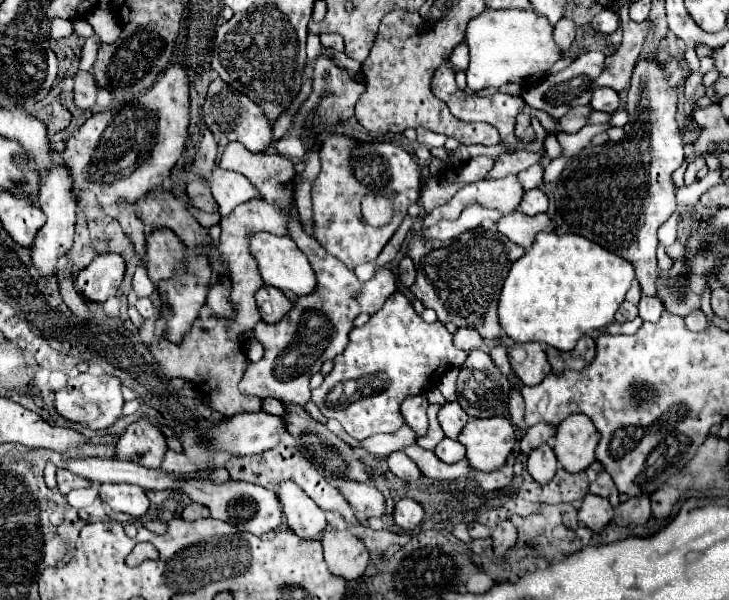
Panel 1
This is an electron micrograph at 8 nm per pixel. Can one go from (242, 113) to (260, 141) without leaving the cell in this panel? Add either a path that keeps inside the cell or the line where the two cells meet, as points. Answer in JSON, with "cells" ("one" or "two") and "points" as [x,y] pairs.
{"cells":"one","points":[[253,127]]}

